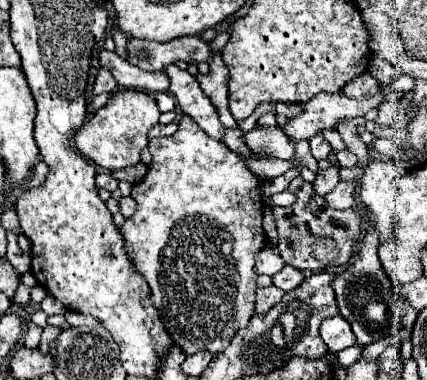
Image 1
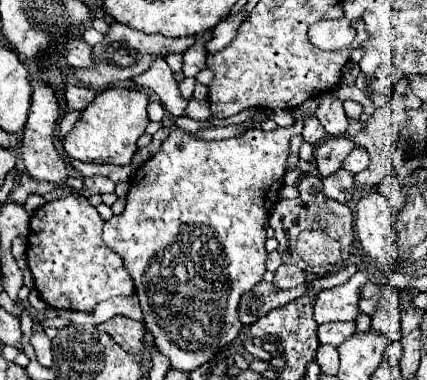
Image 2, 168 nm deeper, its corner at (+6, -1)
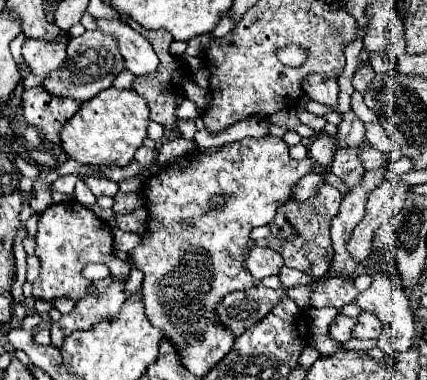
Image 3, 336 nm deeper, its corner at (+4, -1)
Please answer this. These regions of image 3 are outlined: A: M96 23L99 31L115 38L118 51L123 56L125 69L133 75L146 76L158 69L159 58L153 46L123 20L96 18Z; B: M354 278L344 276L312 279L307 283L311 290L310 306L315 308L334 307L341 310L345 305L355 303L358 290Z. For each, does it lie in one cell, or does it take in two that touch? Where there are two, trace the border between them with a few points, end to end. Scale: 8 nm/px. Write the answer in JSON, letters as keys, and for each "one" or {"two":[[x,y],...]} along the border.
{"A":"one","B":"one"}

